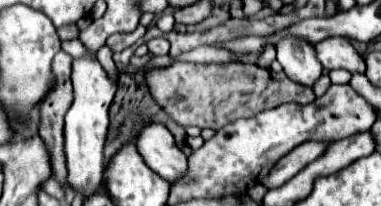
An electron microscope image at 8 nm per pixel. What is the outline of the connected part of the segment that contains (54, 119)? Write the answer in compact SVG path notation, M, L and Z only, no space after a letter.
M60 51L54 57L52 69L56 75L56 87L54 91L42 101L40 105L40 137L48 149L50 165L54 179L66 187L66 157L64 157L64 115L72 105L72 81L70 81L70 65L72 57Z

